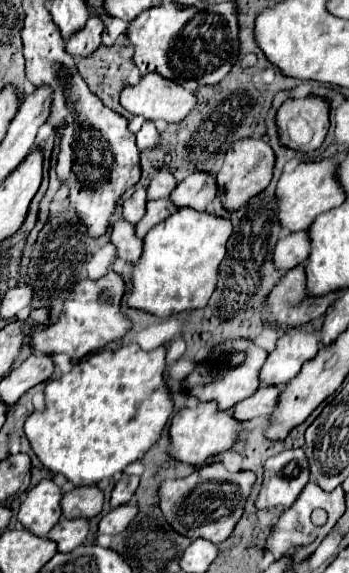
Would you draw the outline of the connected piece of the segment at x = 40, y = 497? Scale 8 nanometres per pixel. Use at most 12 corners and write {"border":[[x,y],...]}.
{"border":[[43,479],[17,519],[43,537],[61,519],[61,487]]}

